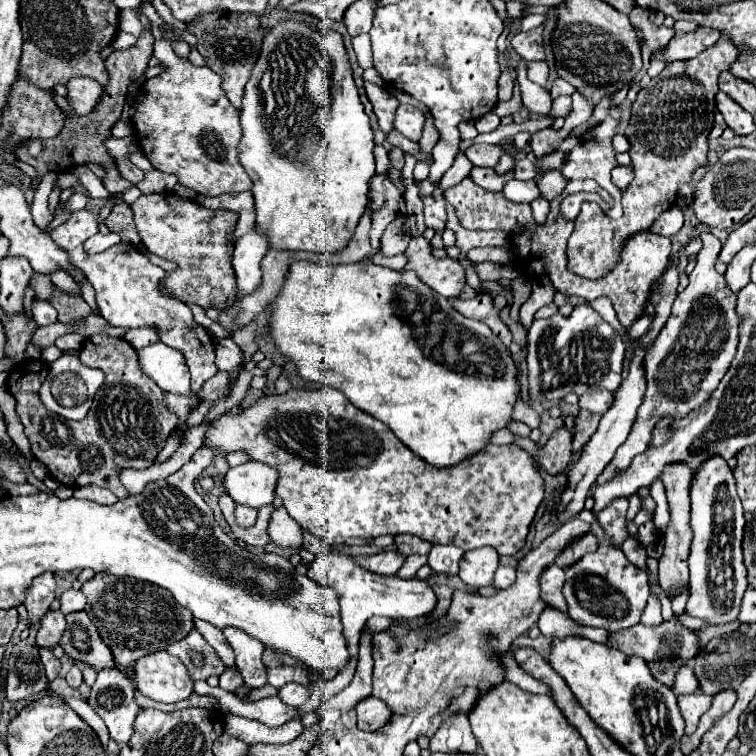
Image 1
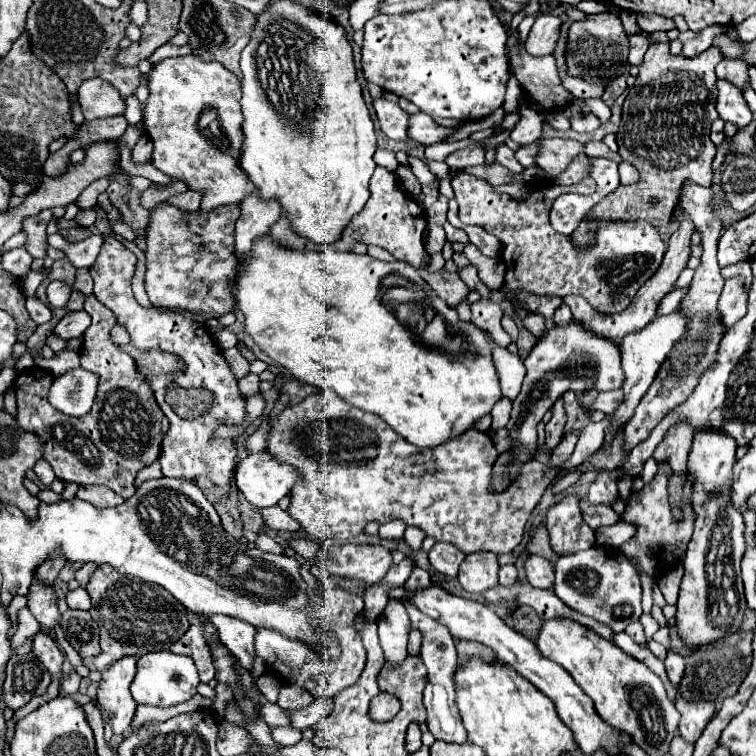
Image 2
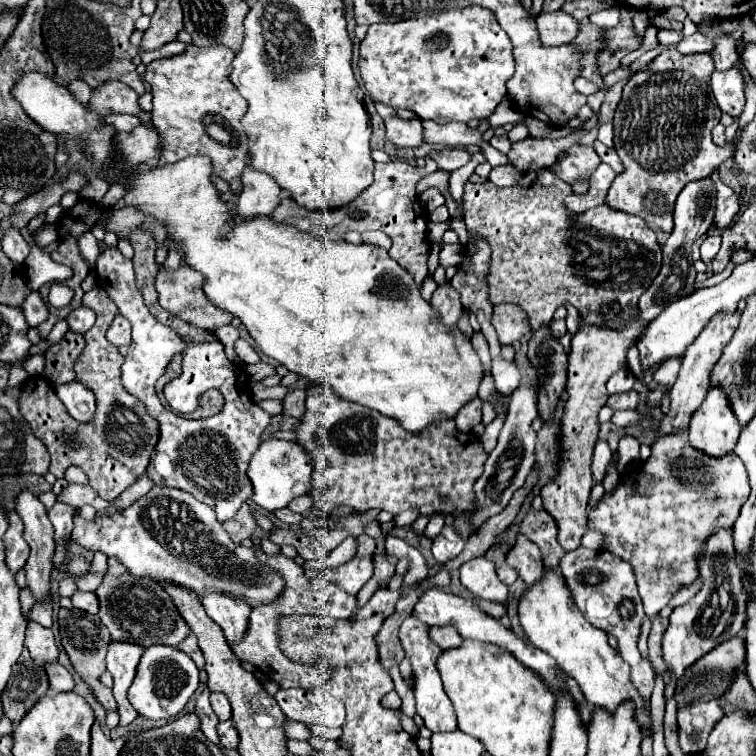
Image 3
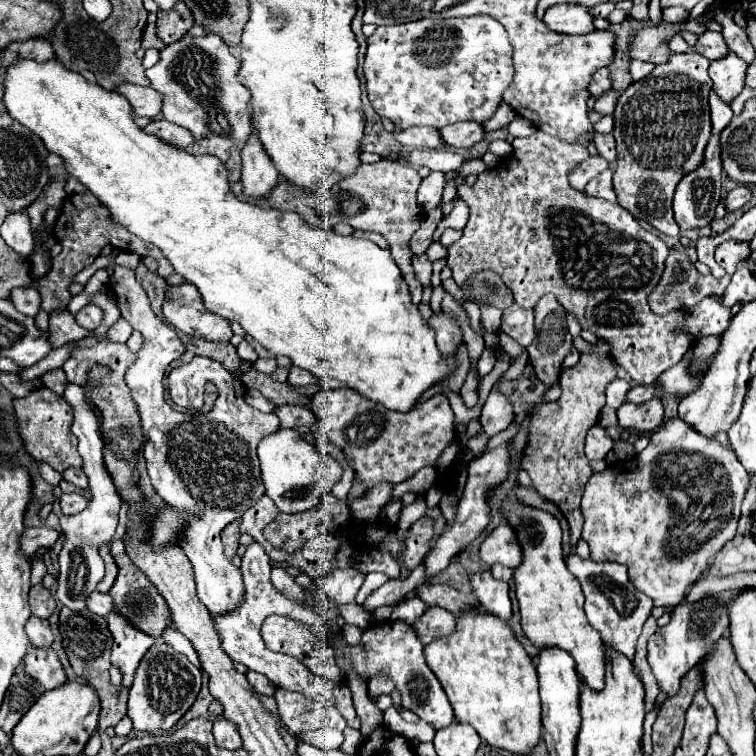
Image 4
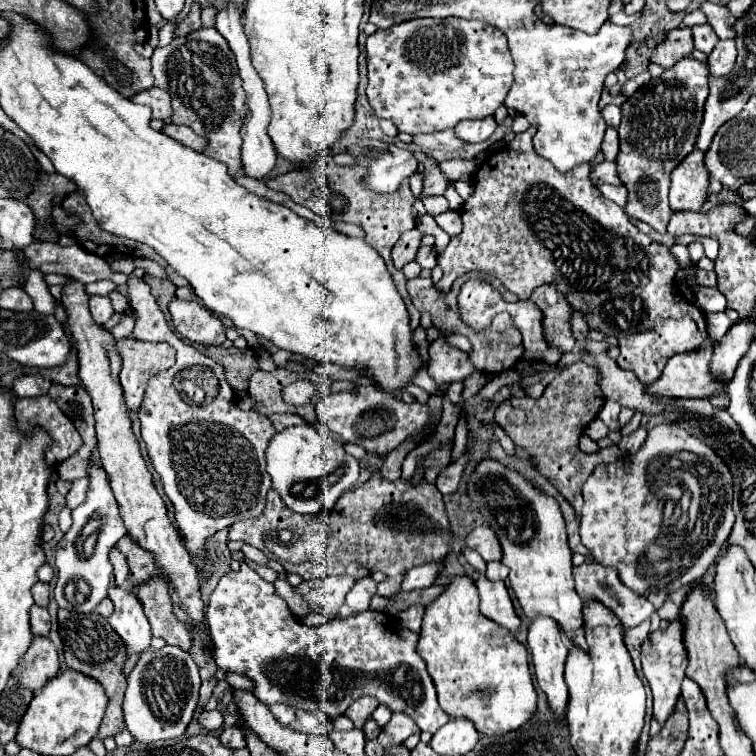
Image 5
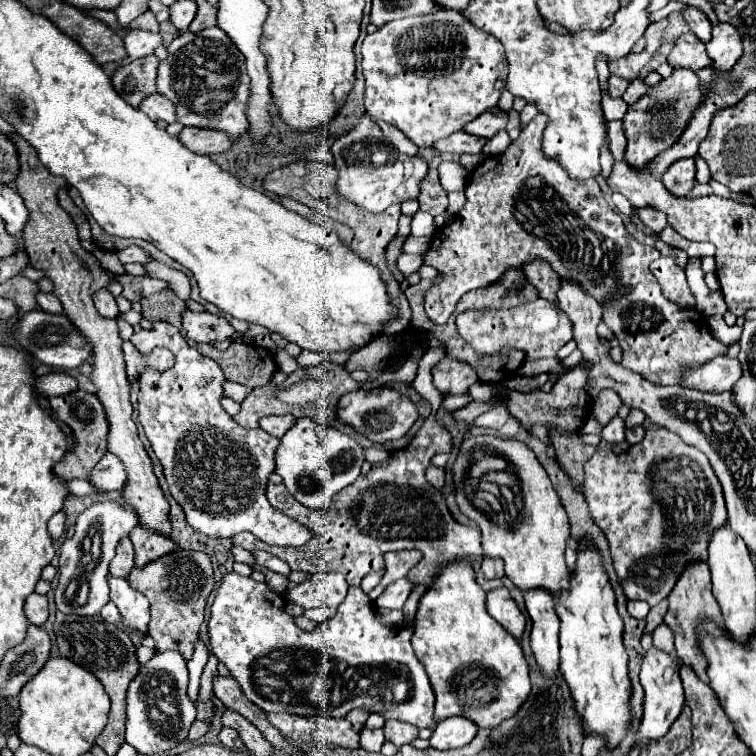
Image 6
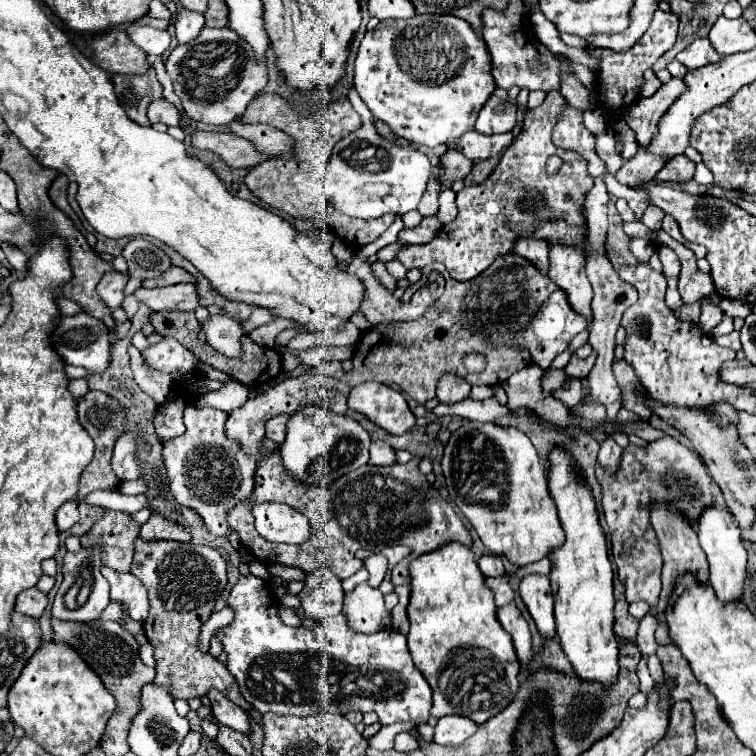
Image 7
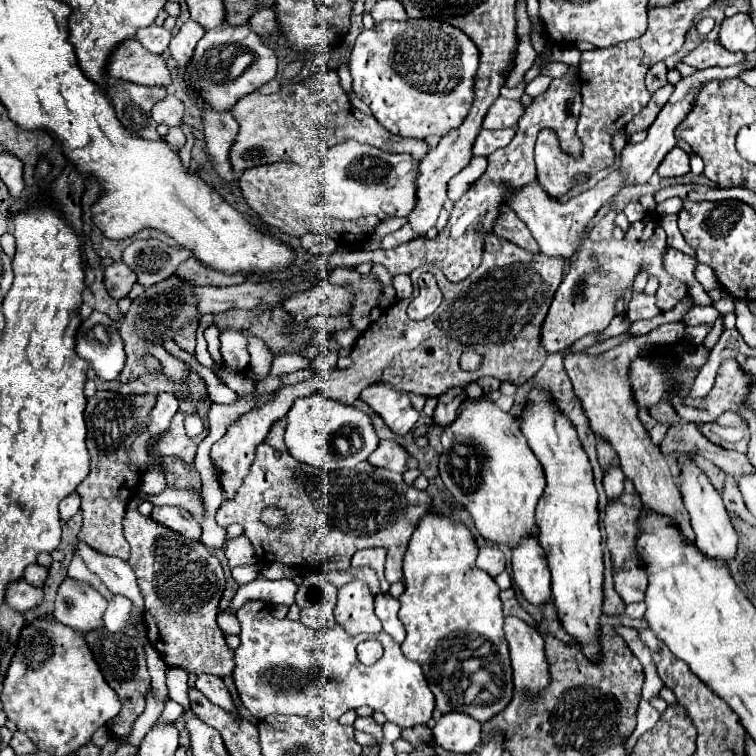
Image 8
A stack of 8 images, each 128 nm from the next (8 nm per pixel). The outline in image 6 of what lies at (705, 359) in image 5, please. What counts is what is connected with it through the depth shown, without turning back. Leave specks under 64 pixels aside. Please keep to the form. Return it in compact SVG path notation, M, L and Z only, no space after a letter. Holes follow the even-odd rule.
M722 356L692 368L692 374L684 380L684 388L724 392L732 390L732 384L736 384L736 380L740 380L740 362L736 358Z

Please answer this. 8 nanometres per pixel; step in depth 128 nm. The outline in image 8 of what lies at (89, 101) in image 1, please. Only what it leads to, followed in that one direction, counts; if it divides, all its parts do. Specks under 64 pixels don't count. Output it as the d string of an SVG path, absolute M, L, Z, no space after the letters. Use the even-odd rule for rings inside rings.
M170 94L152 108L152 118L158 124L166 124L166 126L180 126L184 114L186 114L186 110L184 110L182 100L178 100L176 96L170 96Z

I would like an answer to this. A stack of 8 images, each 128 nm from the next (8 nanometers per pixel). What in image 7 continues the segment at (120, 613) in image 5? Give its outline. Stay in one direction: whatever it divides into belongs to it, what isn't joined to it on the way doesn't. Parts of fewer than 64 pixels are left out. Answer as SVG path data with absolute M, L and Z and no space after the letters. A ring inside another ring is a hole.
M102 566L100 572L110 584L110 598L124 602L132 620L144 622L148 616L148 594L144 584L132 576L132 572L116 572L108 566Z

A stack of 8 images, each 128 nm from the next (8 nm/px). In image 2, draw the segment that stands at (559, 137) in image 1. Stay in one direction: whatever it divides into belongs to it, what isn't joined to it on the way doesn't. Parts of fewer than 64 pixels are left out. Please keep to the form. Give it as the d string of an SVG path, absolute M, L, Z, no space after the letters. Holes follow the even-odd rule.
M544 138L540 156L538 156L538 166L546 172L548 178L556 178L582 152L584 152L584 144L580 144L578 140Z

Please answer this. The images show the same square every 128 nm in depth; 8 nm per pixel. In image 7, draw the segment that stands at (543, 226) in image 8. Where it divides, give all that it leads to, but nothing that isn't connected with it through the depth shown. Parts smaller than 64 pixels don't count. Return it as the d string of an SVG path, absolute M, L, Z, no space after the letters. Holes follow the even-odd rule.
M638 150L638 154L626 160L624 166L616 172L616 180L626 186L640 186L644 182L650 182L662 166L664 166L664 158ZM548 244L550 266L548 276L568 294L572 308L584 316L590 316L592 286L584 272L584 254L576 244Z

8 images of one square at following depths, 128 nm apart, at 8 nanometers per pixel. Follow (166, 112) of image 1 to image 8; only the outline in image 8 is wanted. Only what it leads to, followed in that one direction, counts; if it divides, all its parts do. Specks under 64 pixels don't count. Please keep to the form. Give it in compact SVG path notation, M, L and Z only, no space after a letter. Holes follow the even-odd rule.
M222 26L208 30L204 38L196 44L192 62L188 66L188 80L200 90L200 96L216 110L228 110L242 96L254 92L262 84L274 78L274 52L254 34L248 26ZM238 54L252 54L252 64L238 76L230 76L230 66Z

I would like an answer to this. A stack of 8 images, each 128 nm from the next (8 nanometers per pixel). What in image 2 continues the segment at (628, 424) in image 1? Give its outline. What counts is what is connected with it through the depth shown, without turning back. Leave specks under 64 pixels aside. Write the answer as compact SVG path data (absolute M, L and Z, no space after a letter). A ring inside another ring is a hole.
M676 308L672 314L666 316L658 316L654 318L648 326L644 326L640 332L636 334L628 334L622 340L622 370L624 370L624 402L618 406L618 410L612 414L612 426L606 428L606 442L610 442L614 430L618 430L622 424L626 424L632 416L634 416L634 408L638 406L640 398L646 394L646 390L650 388L652 380L656 378L656 372L660 368L660 364L664 364L664 360L668 358L668 354L672 352L672 348L684 338L684 332L688 330L688 316L682 308Z

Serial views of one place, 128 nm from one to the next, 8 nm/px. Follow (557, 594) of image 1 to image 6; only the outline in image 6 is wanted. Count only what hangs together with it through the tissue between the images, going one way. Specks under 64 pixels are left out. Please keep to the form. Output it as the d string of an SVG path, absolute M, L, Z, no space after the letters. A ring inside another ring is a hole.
M428 416L424 426L418 430L414 440L406 448L396 450L392 460L376 464L368 474L362 474L354 484L336 494L336 500L332 500L330 508L320 508L320 510L296 504L296 498L284 488L280 476L272 472L266 488L268 502L274 508L288 512L290 516L294 516L294 520L308 526L314 532L314 538L302 548L280 548L280 546L268 546L258 538L254 538L252 533L244 531L234 536L232 542L234 546L242 546L250 552L266 550L282 558L292 570L302 570L308 574L330 572L330 570L340 572L346 576L350 586L358 586L368 572L382 568L384 566L382 554L386 550L416 548L422 552L424 560L420 560L408 572L406 578L412 580L414 584L428 586L432 576L448 560L482 556L478 528L458 524L448 512L448 506L440 490L436 490L424 478L424 470L430 466L430 458L436 452L450 452L450 448L452 448L450 434L436 424L434 416Z

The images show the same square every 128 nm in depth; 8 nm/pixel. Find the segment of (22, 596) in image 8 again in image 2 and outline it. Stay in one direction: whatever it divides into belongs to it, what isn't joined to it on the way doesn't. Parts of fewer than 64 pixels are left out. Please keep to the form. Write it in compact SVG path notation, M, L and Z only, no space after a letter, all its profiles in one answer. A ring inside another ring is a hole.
M38 632L32 640L32 652L38 656L38 660L46 666L46 670L52 676L58 676L62 672L62 662L64 662L64 654L60 652L60 648L56 646L56 642L52 640L50 634Z

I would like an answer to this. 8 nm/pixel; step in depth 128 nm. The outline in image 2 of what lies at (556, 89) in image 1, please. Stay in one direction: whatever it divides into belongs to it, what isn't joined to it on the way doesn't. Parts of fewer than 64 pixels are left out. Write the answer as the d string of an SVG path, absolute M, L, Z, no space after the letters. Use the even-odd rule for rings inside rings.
M566 76L562 82L564 82L564 88L568 88L578 98L600 98L604 94L602 84L590 84L590 82L582 80L582 78Z

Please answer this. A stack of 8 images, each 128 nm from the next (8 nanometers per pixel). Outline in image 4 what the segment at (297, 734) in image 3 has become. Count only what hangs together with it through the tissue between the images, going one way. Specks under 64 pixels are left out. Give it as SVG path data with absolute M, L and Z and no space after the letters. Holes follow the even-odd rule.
M320 728L314 732L304 732L302 740L308 744L314 744L322 750L338 750L344 742L344 734L334 728Z

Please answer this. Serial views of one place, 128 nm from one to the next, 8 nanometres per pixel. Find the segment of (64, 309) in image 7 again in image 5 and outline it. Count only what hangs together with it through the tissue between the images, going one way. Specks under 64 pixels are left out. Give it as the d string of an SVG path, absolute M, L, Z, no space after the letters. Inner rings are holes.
M30 272L28 282L26 282L26 292L30 294L34 302L34 310L40 310L42 314L54 314L56 298L50 294L48 284L44 282L44 274Z

